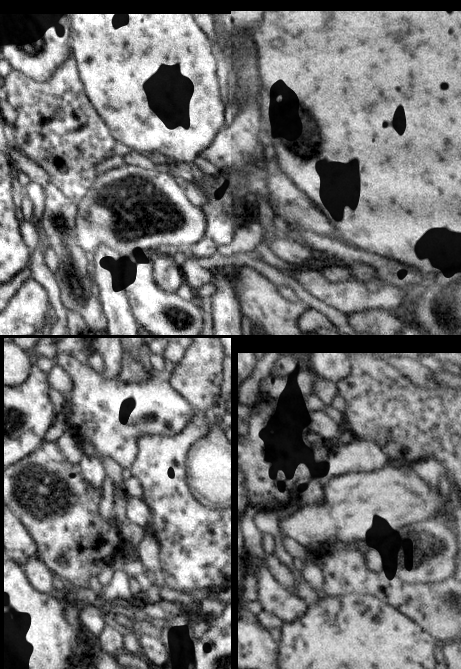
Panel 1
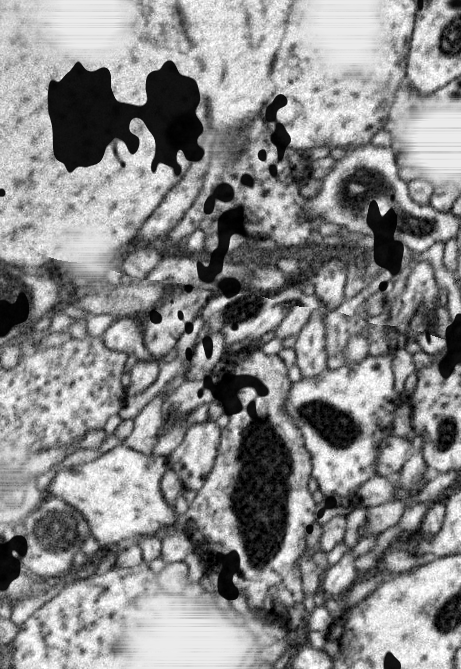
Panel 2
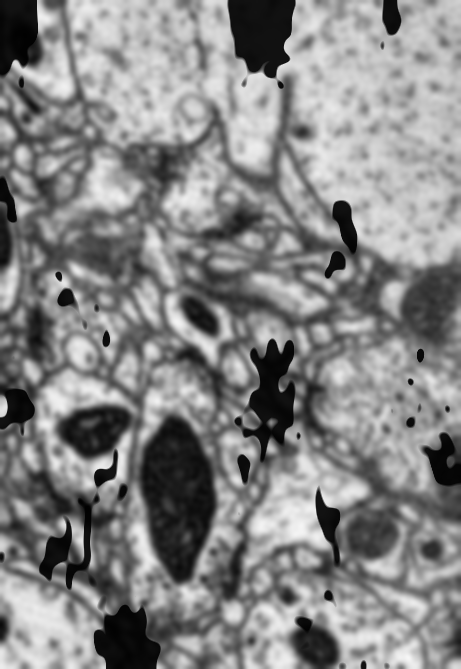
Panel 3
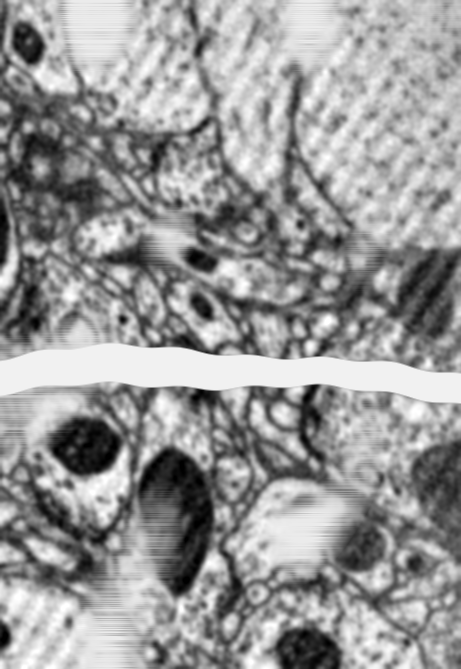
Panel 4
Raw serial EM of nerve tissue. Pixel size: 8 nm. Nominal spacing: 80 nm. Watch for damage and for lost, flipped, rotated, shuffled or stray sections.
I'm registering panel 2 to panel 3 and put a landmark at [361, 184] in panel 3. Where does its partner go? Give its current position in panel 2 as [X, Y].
[119, 187]

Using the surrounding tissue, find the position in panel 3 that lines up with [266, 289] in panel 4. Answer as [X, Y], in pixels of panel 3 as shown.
[266, 298]

